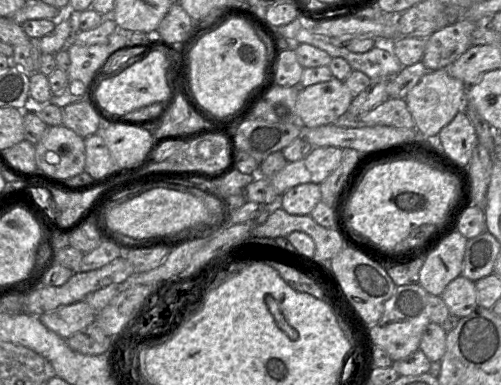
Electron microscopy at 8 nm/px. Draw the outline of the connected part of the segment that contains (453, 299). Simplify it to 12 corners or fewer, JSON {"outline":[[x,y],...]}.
{"outline":[[463,275],[440,296],[459,318],[478,307],[475,282]]}

